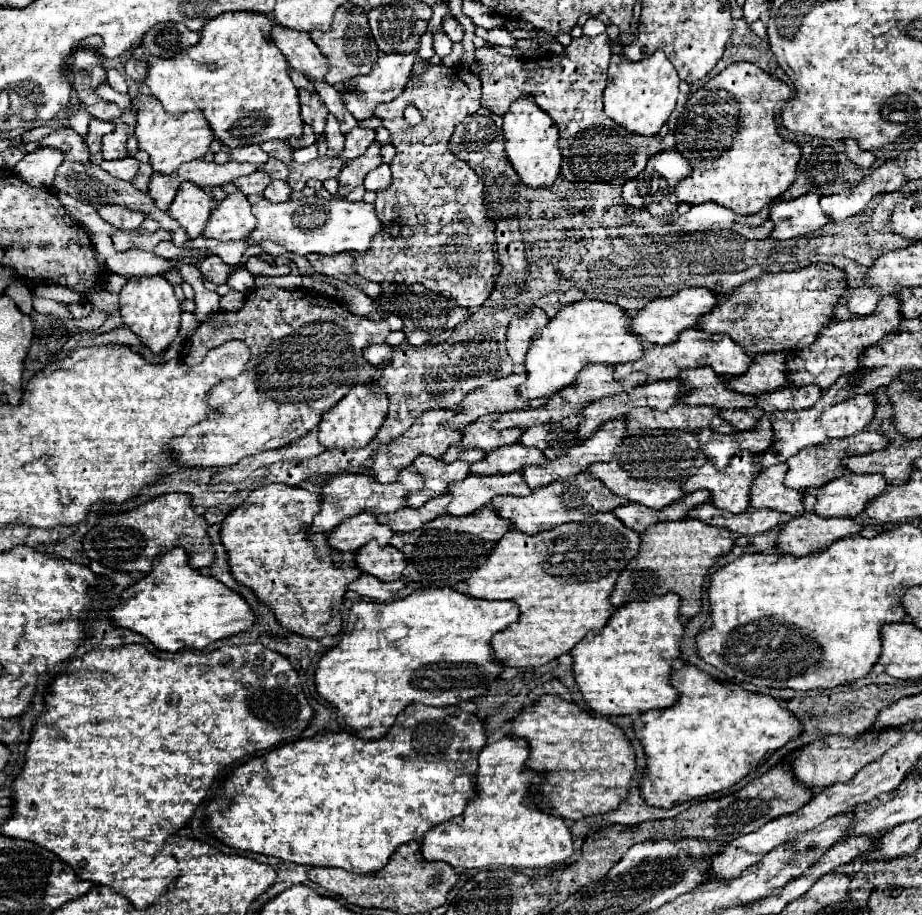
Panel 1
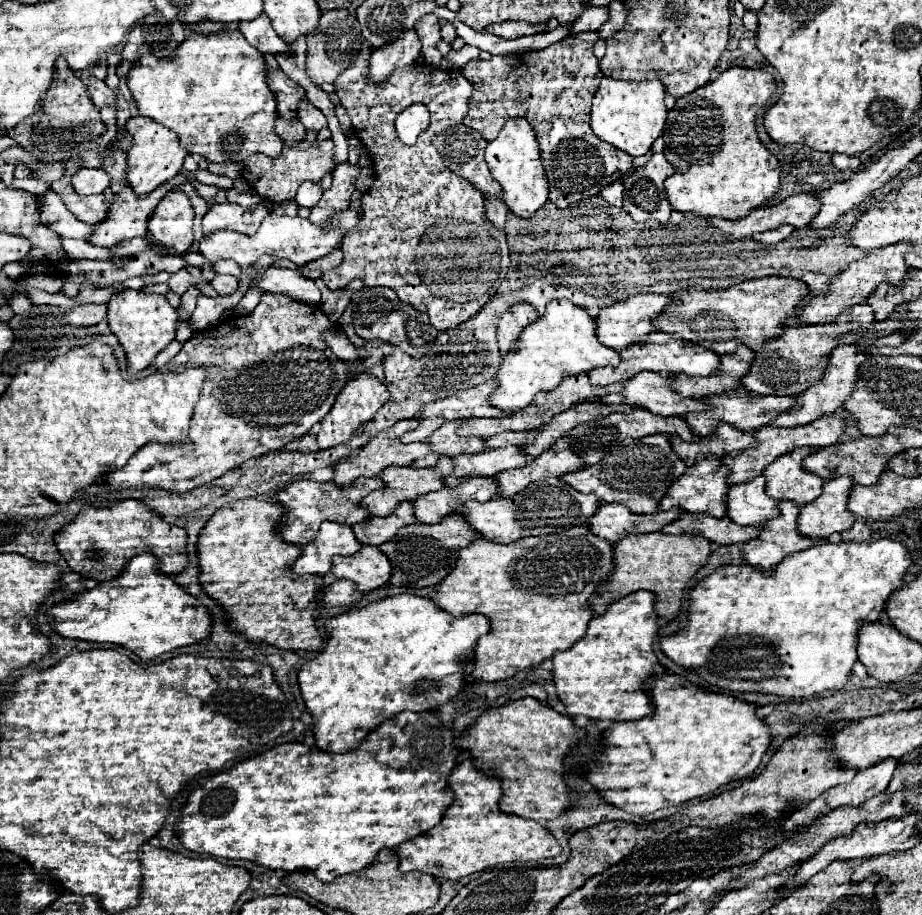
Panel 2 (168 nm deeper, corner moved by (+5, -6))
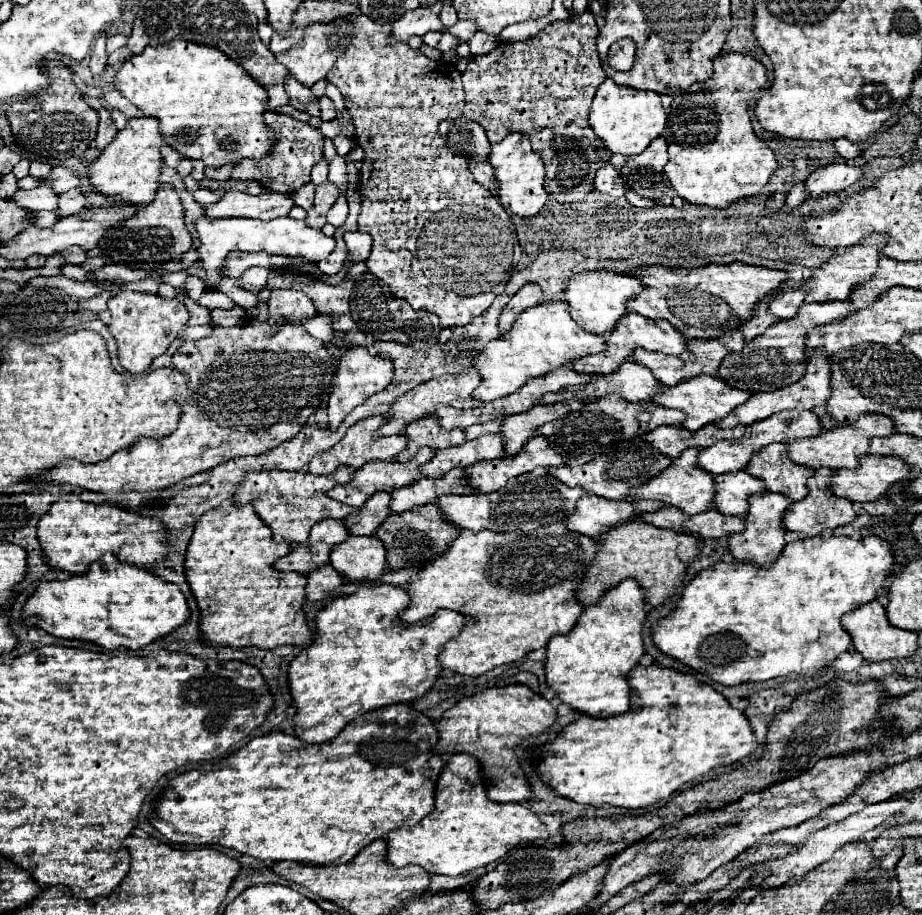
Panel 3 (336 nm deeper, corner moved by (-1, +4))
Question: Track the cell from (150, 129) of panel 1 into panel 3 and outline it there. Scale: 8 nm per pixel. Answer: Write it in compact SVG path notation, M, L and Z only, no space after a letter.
M133 118L127 126L113 138L113 142L89 164L87 178L95 192L111 196L113 202L127 202L133 206L147 206L155 198L159 188L159 176L163 160L159 148L165 144L165 138L159 130L159 120L155 118Z

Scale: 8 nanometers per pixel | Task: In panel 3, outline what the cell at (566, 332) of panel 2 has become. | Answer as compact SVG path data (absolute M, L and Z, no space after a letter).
M543 302L525 310L515 320L513 328L507 334L491 340L479 354L473 358L473 366L481 376L481 384L475 388L473 398L481 402L491 402L513 394L527 380L557 370L561 366L569 366L573 358L583 358L587 354L603 352L605 340L603 336L595 336L583 328L579 328L571 316L567 302Z

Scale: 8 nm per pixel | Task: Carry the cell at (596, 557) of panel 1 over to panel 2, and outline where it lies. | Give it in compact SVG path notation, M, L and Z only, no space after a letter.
M585 524L545 536L521 538L513 544L497 544L493 540L477 538L469 548L459 552L455 570L437 586L439 596L435 602L453 616L479 612L491 618L491 632L489 636L479 638L469 672L473 670L473 676L479 680L495 682L511 678L521 670L539 666L543 660L553 658L555 652L569 650L577 640L581 640L593 618L589 596L595 592L601 580L611 576L613 568L613 544L589 532L589 526Z

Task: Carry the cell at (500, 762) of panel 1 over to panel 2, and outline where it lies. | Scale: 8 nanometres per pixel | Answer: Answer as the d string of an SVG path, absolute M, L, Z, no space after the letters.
M471 758L457 764L453 776L449 776L449 786L455 792L455 802L449 806L443 820L429 832L407 840L397 848L401 872L417 870L441 880L459 880L489 867L513 862L541 862L561 854L561 844L539 822L501 812L501 780L477 770Z

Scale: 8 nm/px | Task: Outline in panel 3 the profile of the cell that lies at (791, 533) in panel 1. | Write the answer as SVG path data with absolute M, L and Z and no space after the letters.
M763 492L759 496L753 494L753 498L749 498L749 508L747 508L747 516L745 516L745 530L729 536L731 556L737 562L771 566L785 546L785 530L781 526L781 518L783 518L787 506L789 506L789 500L783 494L773 494L773 492Z

